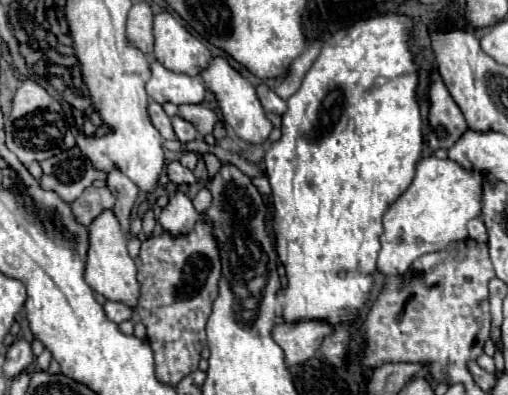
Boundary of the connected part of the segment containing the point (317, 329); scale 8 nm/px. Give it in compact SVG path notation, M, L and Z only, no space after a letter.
M303 319L295 323L281 323L273 331L273 339L285 351L287 365L297 365L311 359L325 337L333 333L333 325L323 319Z

